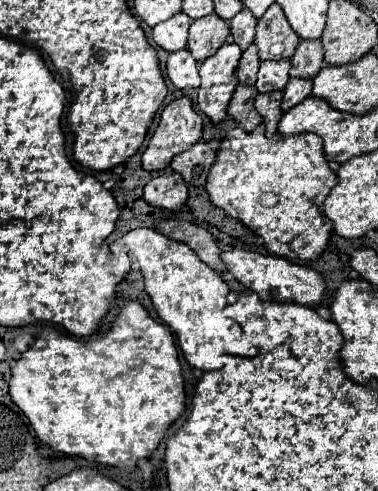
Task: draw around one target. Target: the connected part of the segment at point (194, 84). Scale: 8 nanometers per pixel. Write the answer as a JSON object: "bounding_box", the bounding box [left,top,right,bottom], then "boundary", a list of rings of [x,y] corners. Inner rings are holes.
{"bounding_box":[168,48,200,88],"boundary":[[[184,48],[178,52],[172,52],[168,56],[168,78],[176,88],[198,88],[200,76],[198,76],[198,62],[192,58],[192,54]]]}

